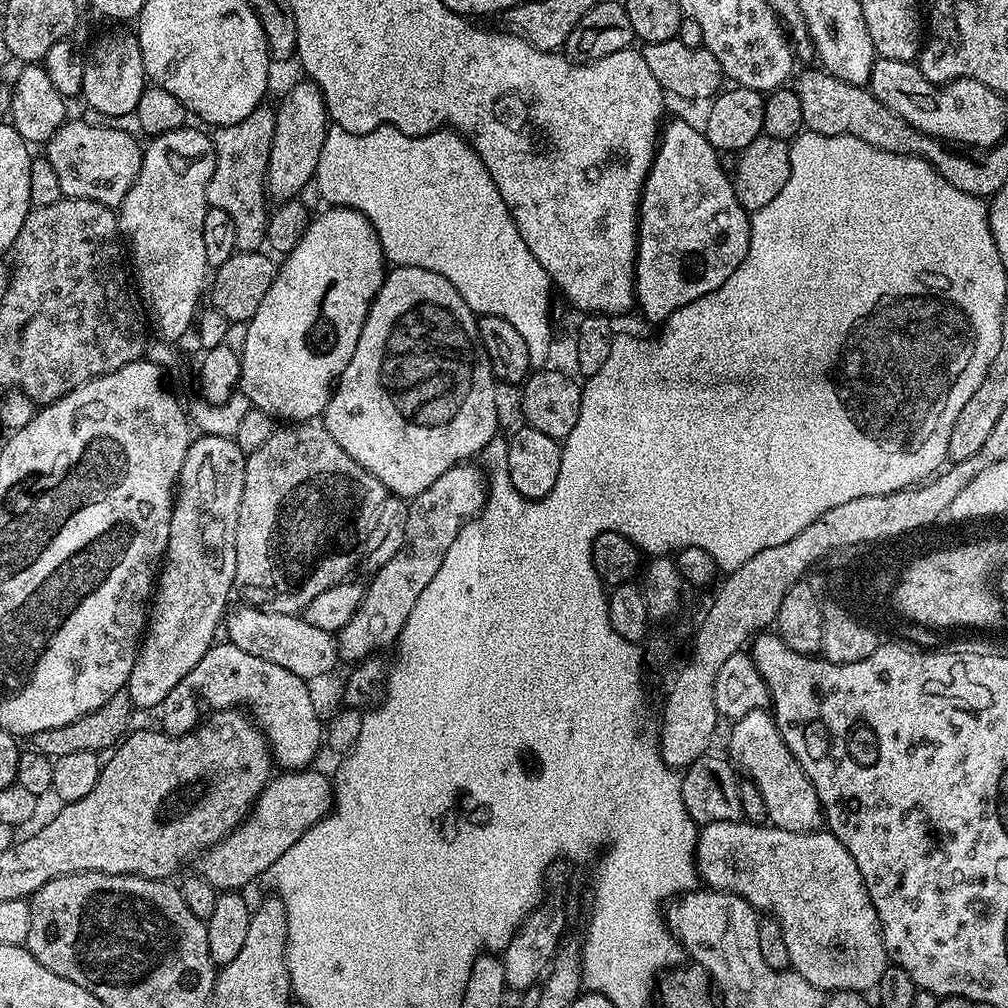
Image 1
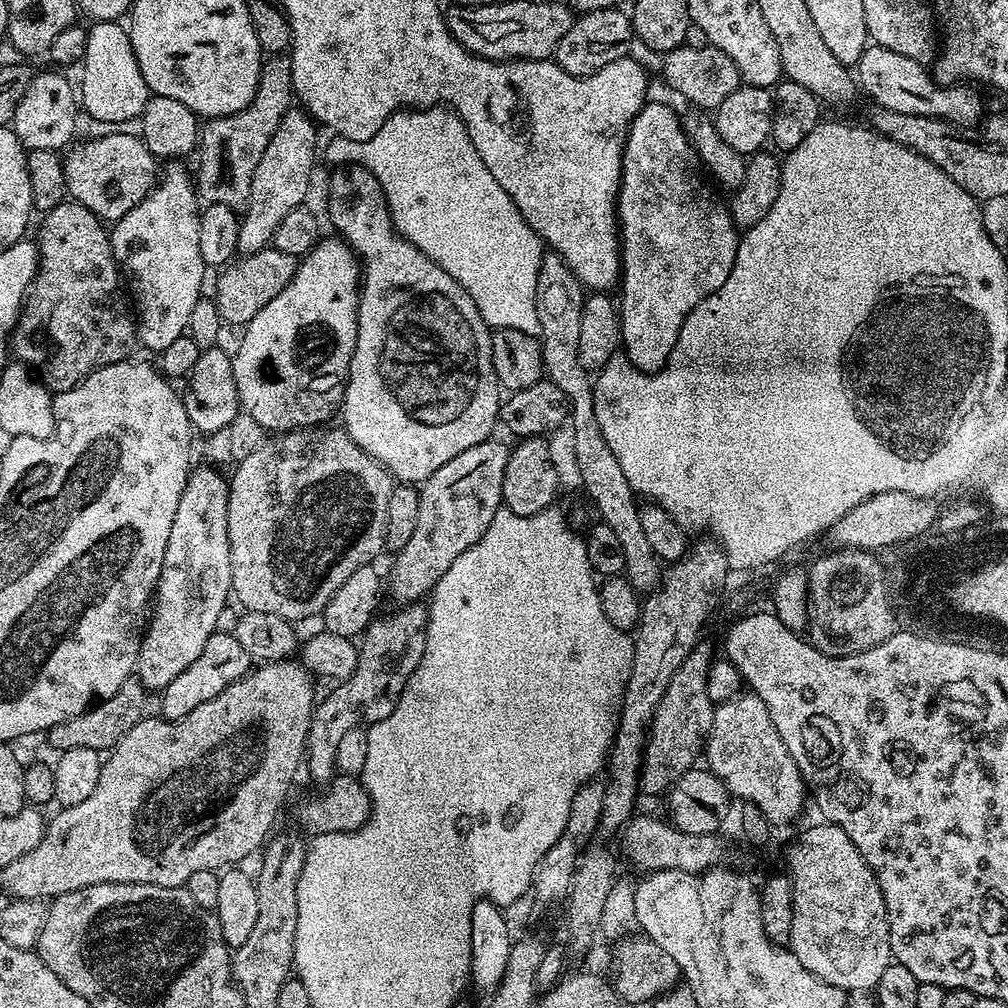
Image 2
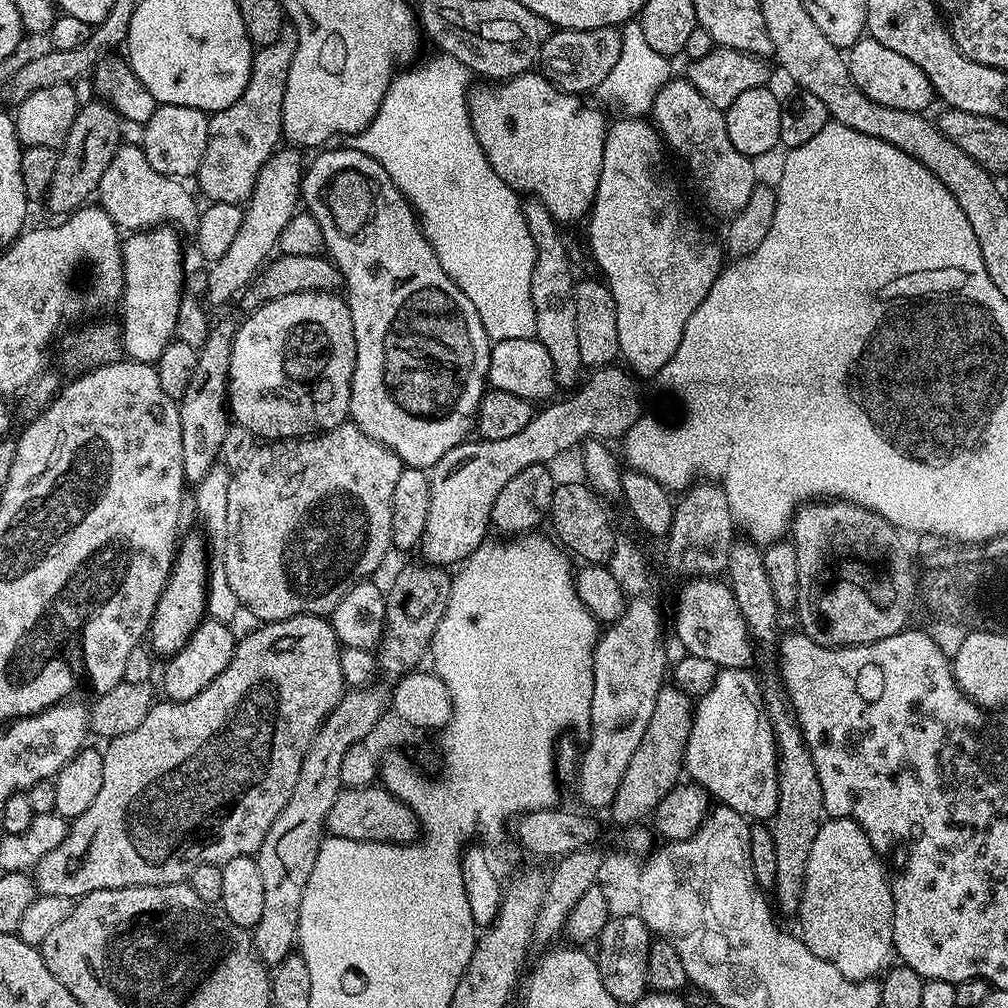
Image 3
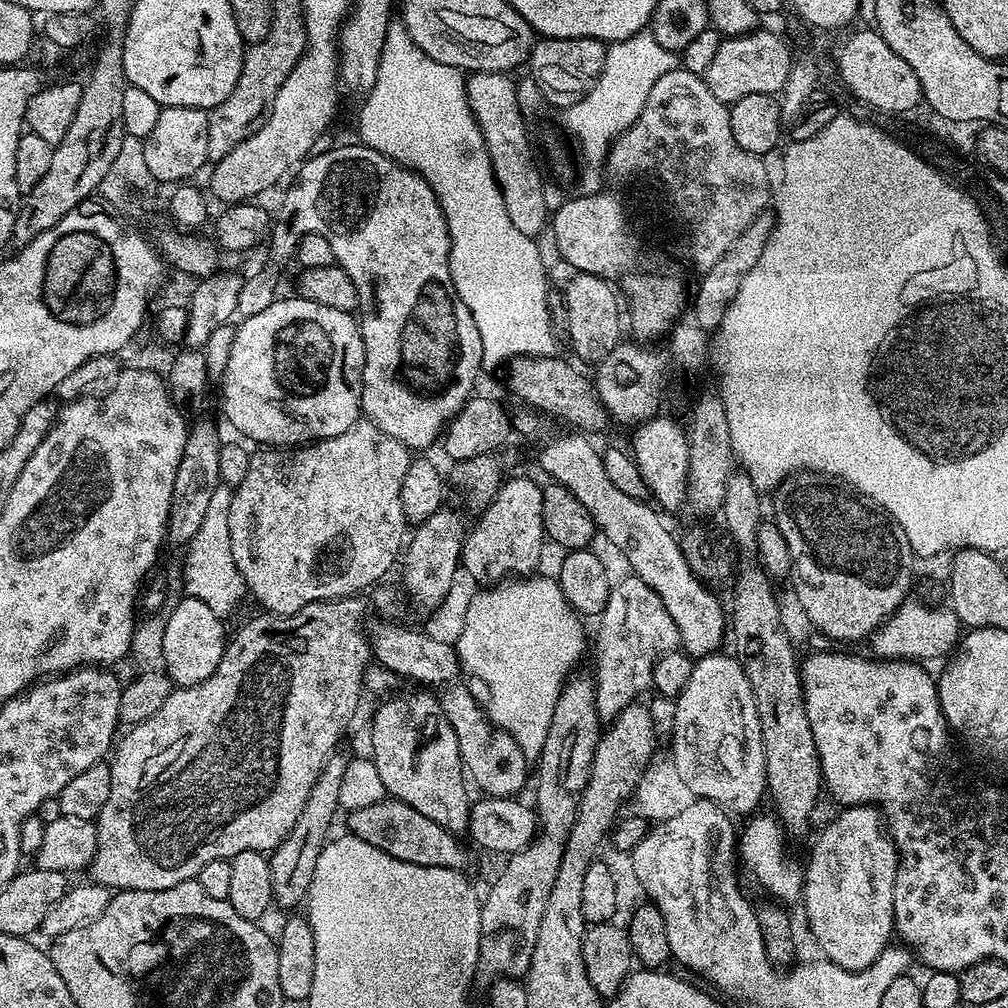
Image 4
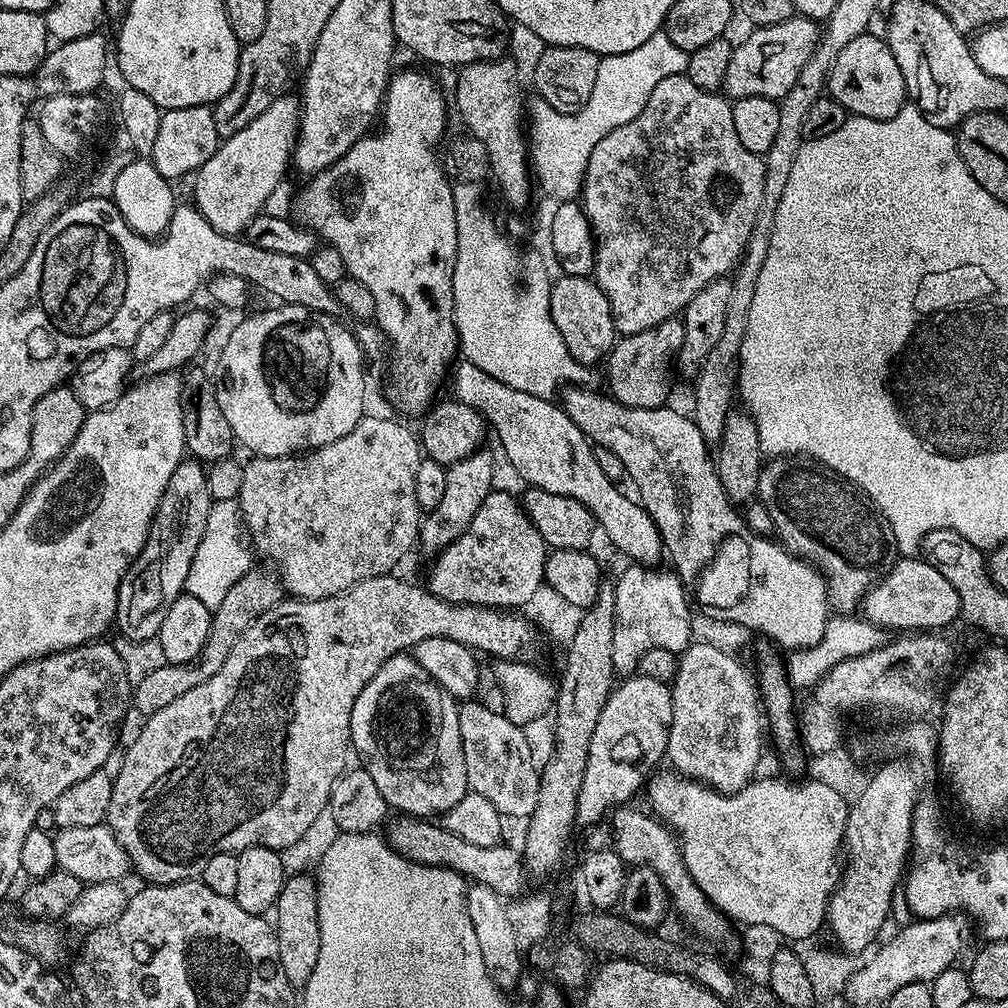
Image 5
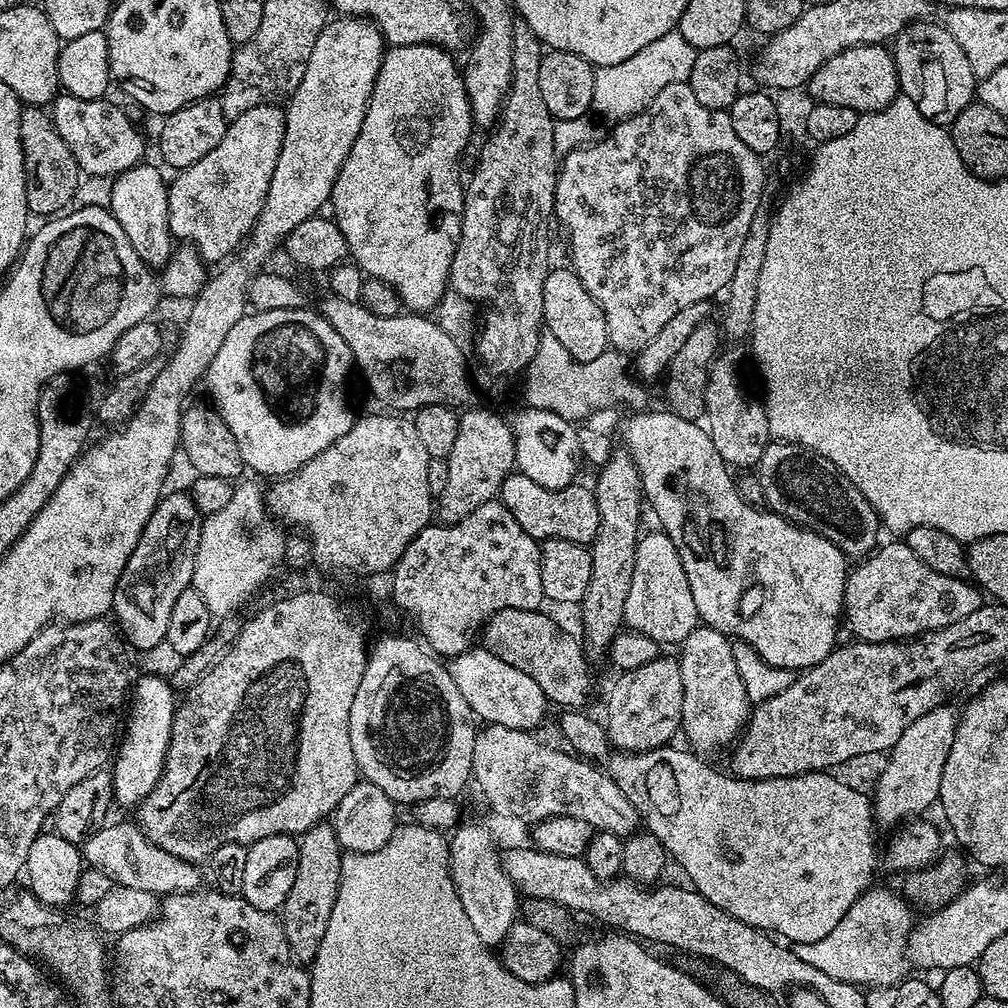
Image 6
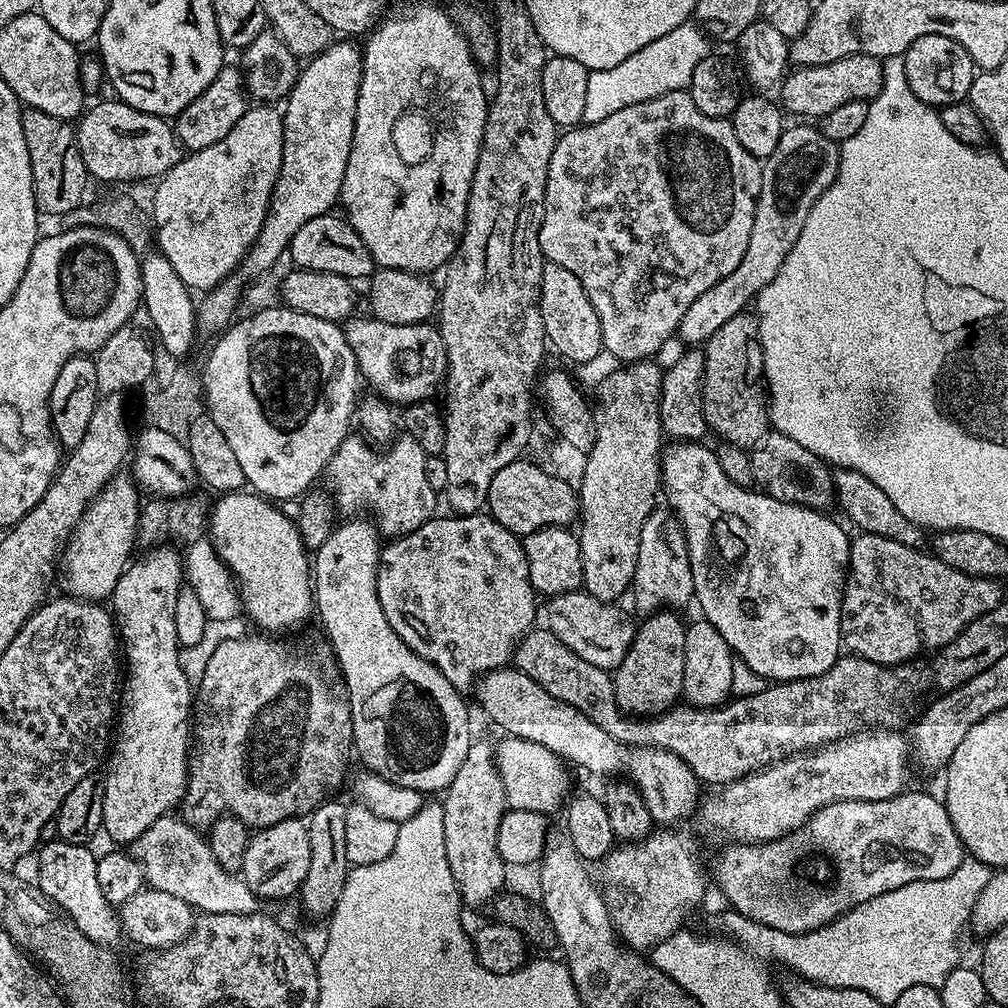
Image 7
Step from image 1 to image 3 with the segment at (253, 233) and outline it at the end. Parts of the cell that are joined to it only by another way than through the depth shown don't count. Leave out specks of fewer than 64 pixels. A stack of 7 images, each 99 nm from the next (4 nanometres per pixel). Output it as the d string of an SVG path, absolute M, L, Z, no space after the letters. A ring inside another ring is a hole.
M285 26L274 42L255 49L250 82L246 82L242 98L238 98L234 106L209 115L206 154L202 154L202 166L194 180L200 183L211 203L247 204L262 166L277 151L284 134L282 98L286 94L286 78L290 74L290 62L294 62L294 50L298 50L298 34Z

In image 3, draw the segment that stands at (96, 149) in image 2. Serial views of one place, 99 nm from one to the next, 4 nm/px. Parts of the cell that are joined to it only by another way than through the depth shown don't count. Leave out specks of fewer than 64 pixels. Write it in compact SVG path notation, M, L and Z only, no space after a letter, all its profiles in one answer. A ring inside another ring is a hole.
M121 143L114 158L110 158L110 166L106 166L106 174L102 174L102 182L96 187L95 195L99 207L104 208L116 227L125 233L172 225L181 233L192 234L200 221L201 209L196 208L195 198L180 184L183 183L175 176L158 174L158 170L146 162L141 145Z

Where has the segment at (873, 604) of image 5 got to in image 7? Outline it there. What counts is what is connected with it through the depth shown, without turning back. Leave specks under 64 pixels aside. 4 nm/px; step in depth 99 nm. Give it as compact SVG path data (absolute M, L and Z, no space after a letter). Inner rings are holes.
M869 532L851 537L844 597L840 607L840 642L851 655L861 656L875 664L895 666L915 661L923 652L935 654L982 614L994 610L1005 599L1001 581L978 578L946 566L931 551L902 546L890 538Z

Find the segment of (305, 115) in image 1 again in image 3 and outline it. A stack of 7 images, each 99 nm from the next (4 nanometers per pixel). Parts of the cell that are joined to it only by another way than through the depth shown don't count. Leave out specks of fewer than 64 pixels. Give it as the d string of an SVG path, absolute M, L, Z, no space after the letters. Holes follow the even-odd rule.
M284 146L273 152L272 157L262 166L252 196L243 205L244 217L242 226L238 226L238 238L230 242L230 247L226 249L226 254L222 254L222 258L211 261L209 268L212 269L204 280L205 293L203 292L209 305L224 304L235 296L237 299L257 279L266 261L277 251L278 238L302 200L300 182L304 179L306 164L305 161L300 161L299 154L301 155L295 147Z

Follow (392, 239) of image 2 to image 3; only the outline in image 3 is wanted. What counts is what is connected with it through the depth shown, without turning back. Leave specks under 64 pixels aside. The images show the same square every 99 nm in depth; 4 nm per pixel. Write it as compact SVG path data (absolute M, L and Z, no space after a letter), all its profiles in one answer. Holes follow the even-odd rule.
M347 146L336 148L333 152L323 152L319 153L321 156L313 164L307 165L304 179L300 182L300 195L306 211L314 218L318 218L318 226L322 226L322 238L327 255L340 269L343 287L345 289L348 287L346 299L356 343L356 361L348 407L351 423L357 424L363 432L370 434L370 438L389 448L399 458L401 465L431 470L443 456L450 450L454 450L454 446L465 443L473 431L476 414L480 410L484 393L489 387L488 367L492 344L482 326L482 318L478 318L478 310L474 310L474 302L470 302L470 298L466 298L466 294L462 294L460 287L448 277L446 270L442 270L442 262L438 262L438 254L434 254L430 242L424 237L424 231L420 229L416 212L402 194L402 190L394 186L390 174L386 174L386 170L382 170L382 166L378 166L378 162L374 162L374 158L370 158L365 152L359 152Z

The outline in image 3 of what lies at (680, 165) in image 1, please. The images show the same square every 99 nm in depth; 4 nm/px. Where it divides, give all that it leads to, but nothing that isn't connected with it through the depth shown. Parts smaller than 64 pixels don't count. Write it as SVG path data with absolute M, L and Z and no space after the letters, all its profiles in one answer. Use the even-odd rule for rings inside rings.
M622 118L620 122L613 121L609 127L606 138L604 139L604 149L602 150L602 170L600 171L600 178L598 180L598 190L596 191L596 197L592 203L592 210L586 217L586 225L588 224L588 244L592 247L592 256L596 259L596 264L600 267L599 275L602 277L605 284L607 284L610 294L614 298L614 306L616 307L616 313L618 314L618 346L620 347L620 356L622 357L623 363L627 365L629 369L637 377L645 378L644 376L652 376L652 378L659 377L661 368L666 366L666 362L670 362L670 358L674 358L674 350L678 350L678 342L682 342L682 334L686 330L686 322L690 322L690 314L694 314L694 310L698 310L698 306L702 306L702 302L706 298L706 294L710 294L710 286L714 286L714 282L720 277L722 271L722 263L720 264L720 252L722 256L722 248L716 240L695 220L694 217L688 213L688 208L684 205L684 196L680 193L680 188L675 184L674 181L668 177L668 172L664 169L664 152L666 153L666 145L660 138L659 132L656 131L655 124L652 123L651 119L648 118Z

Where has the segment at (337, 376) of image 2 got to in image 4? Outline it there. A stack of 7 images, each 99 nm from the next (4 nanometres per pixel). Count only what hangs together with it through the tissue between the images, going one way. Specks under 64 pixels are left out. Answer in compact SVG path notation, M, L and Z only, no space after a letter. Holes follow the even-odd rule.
M277 298L266 310L239 321L234 346L230 346L230 362L222 377L225 418L260 446L303 446L334 438L354 427L362 416L364 343L357 317L318 302L295 299Z

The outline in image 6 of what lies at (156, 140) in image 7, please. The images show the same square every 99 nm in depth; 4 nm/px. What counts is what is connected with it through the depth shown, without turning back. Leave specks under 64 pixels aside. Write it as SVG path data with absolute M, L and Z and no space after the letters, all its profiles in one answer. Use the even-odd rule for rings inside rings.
M71 94L57 95L50 105L50 115L58 134L70 146L70 154L78 162L81 173L89 176L110 176L117 177L120 173L130 170L134 165L141 163L144 156L144 136L136 129L136 124L116 104L111 104L111 99L87 100L85 96L73 96Z

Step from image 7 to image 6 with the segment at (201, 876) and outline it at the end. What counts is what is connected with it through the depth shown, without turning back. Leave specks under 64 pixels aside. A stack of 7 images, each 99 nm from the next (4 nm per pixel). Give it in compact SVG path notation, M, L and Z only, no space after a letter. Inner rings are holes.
M135 822L112 823L105 823L82 845L82 855L91 867L102 869L119 887L146 890L158 898L174 892L195 892L201 887L201 869L197 865L159 848L140 831L140 825Z

